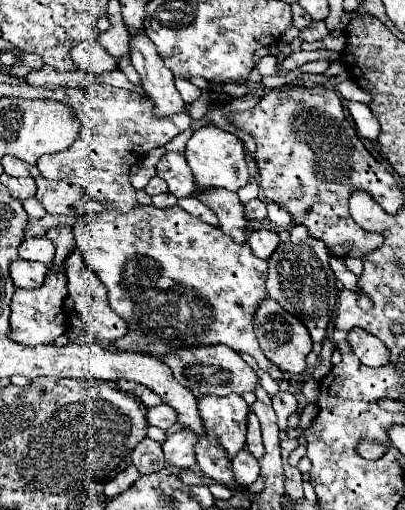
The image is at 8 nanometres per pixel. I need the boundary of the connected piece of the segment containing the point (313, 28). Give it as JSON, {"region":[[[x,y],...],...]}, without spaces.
{"region":[[[311,21],[305,29],[301,29],[301,37],[303,41],[307,43],[313,43],[313,41],[321,41],[329,35],[329,29],[325,25],[325,21]]]}

